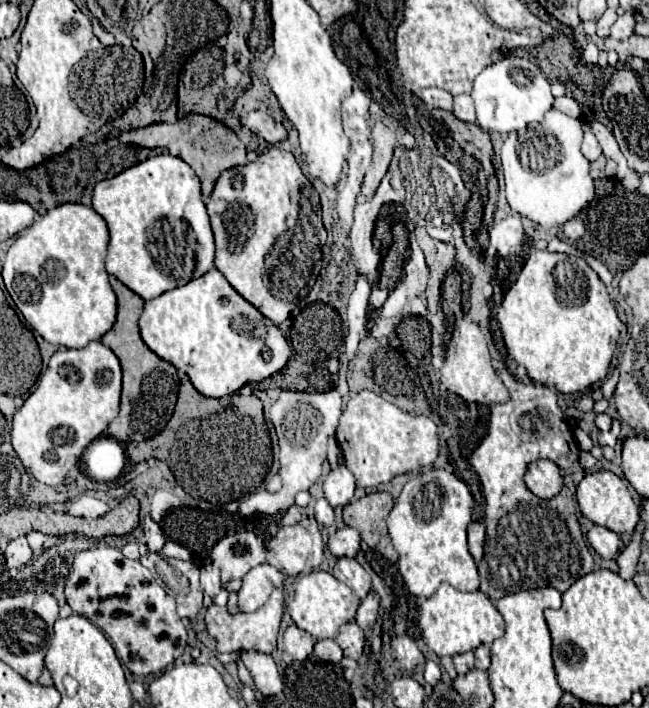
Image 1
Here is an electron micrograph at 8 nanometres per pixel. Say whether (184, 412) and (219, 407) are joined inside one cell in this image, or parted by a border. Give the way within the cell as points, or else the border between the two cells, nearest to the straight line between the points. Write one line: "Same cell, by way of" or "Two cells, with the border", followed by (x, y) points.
Same cell, by way of (202, 412)

